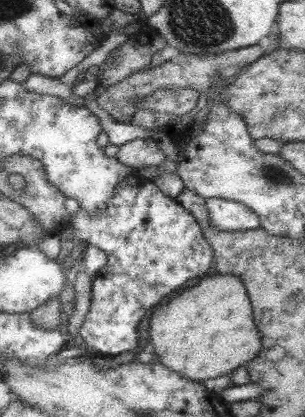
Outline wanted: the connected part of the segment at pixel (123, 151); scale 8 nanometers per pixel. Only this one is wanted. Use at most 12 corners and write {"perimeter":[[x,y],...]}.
{"perimeter":[[150,138],[119,146],[115,157],[138,169],[166,159],[160,145]]}

